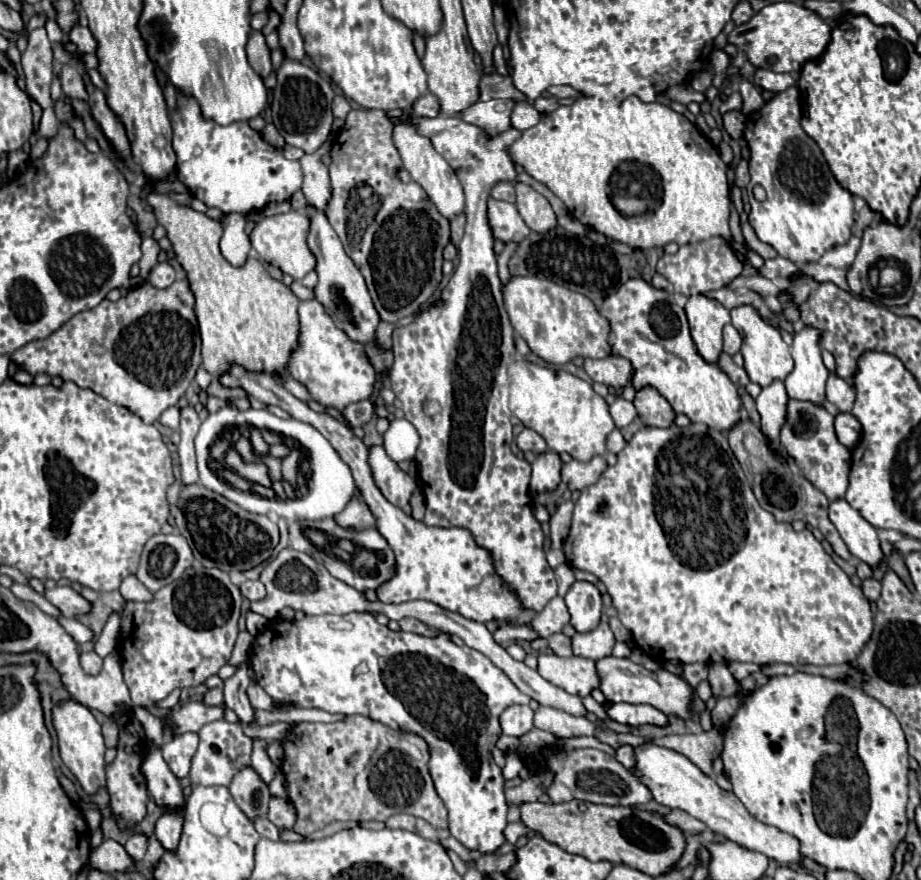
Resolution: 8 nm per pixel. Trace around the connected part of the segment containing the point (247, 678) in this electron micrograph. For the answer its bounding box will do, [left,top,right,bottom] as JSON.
[223,664,255,726]

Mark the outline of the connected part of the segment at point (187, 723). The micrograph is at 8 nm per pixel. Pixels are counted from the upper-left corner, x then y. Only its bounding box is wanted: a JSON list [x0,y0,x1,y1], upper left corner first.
[171,702,223,734]

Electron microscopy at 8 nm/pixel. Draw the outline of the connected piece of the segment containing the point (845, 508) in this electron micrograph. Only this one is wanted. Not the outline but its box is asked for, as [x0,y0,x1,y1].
[829,498,883,568]

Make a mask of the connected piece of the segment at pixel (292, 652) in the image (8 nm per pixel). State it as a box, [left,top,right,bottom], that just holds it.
[249,612,529,854]

